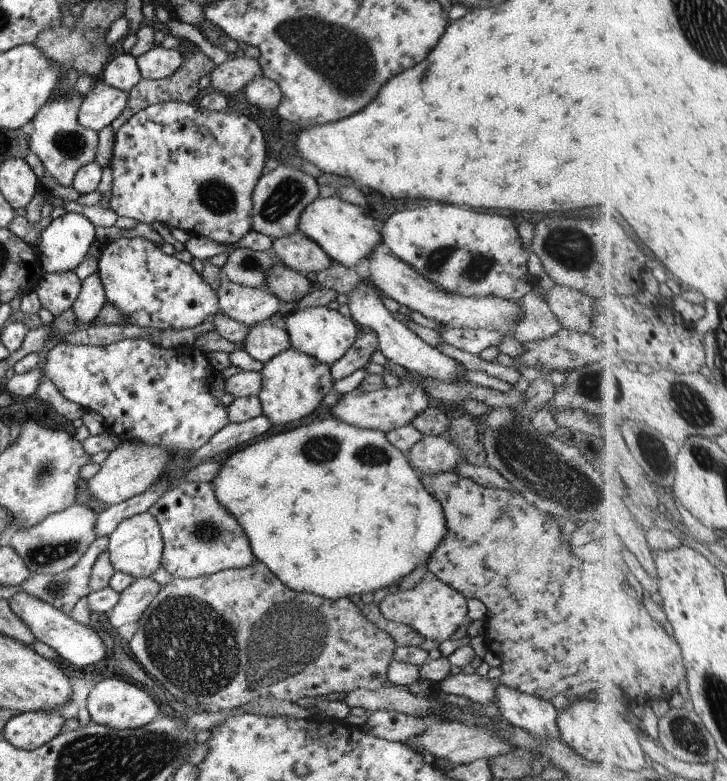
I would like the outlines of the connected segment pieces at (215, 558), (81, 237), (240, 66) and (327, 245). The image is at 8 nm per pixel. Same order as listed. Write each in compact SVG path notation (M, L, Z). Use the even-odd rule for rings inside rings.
M181 483L163 493L148 511L160 530L160 566L171 578L192 579L230 568L243 568L255 562L247 537L230 513L216 499L209 483Z
M66 212L54 219L47 219L40 227L39 242L36 246L38 263L43 272L60 273L73 271L83 260L89 246L95 240L95 228L80 212Z
M231 58L209 72L209 87L215 92L219 90L223 94L233 94L233 92L244 90L248 82L261 76L262 70L257 59Z
M315 197L298 216L297 230L317 244L333 263L351 267L381 245L380 232L373 228L374 219L360 206L342 201L339 197Z

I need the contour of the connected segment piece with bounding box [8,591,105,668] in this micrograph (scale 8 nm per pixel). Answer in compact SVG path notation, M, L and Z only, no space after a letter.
M23 591L13 594L10 599L11 602L8 602L8 605L11 612L16 617L19 617L23 624L26 624L34 638L53 648L67 662L83 668L83 666L91 666L91 664L95 664L105 657L103 643L95 634L96 628L73 621L69 615L63 614L60 610L47 604L47 602Z

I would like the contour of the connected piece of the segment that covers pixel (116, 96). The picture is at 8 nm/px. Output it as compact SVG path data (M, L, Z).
M96 79L80 104L77 113L79 124L94 131L103 128L119 116L127 99L127 91L113 88L101 79Z

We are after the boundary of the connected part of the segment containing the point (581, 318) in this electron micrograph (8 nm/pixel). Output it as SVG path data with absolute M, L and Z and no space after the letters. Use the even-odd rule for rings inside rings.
M558 284L544 290L542 297L561 328L580 333L588 332L592 316L592 297Z

